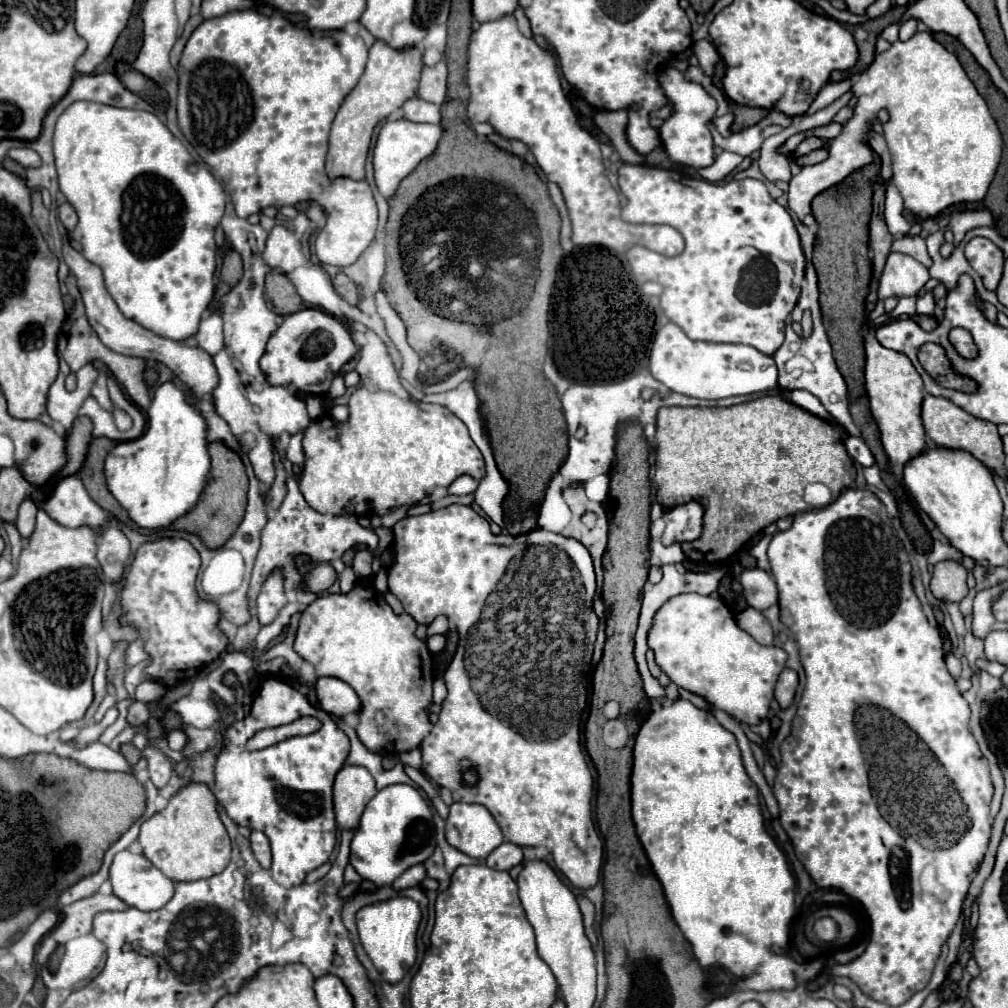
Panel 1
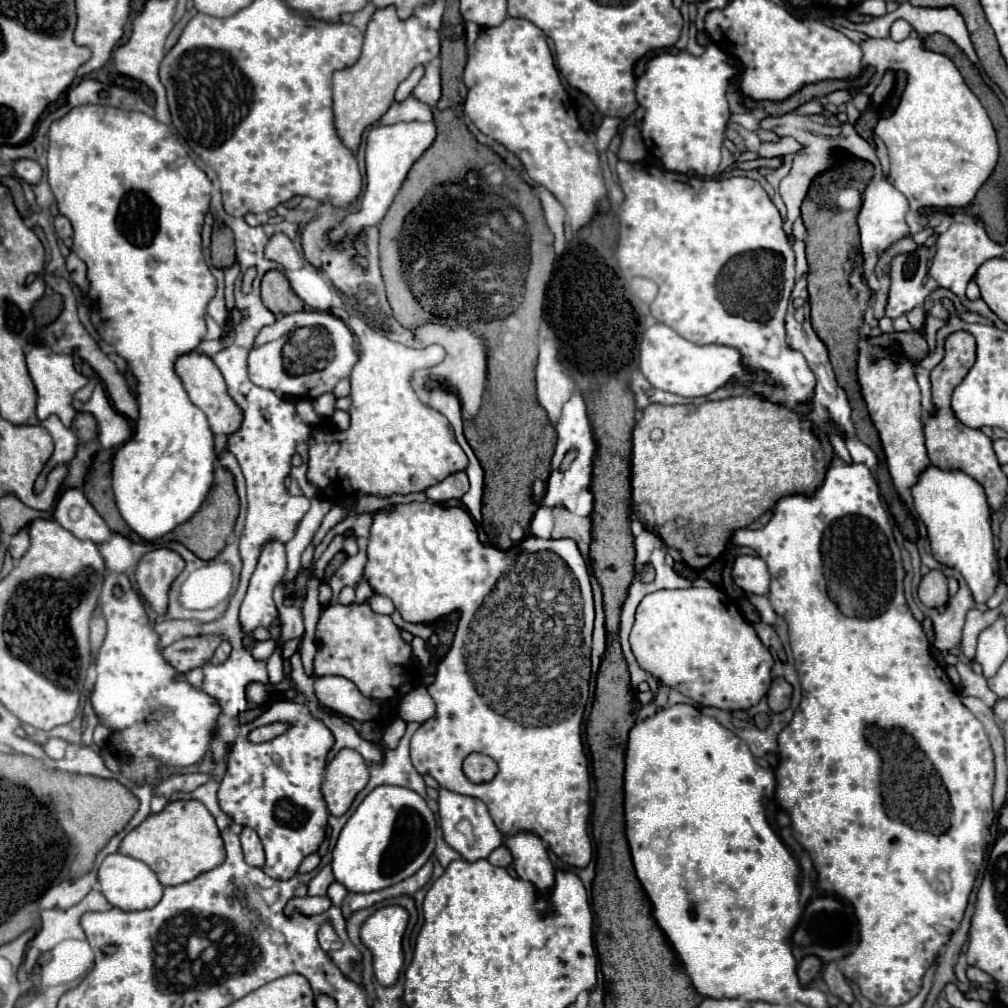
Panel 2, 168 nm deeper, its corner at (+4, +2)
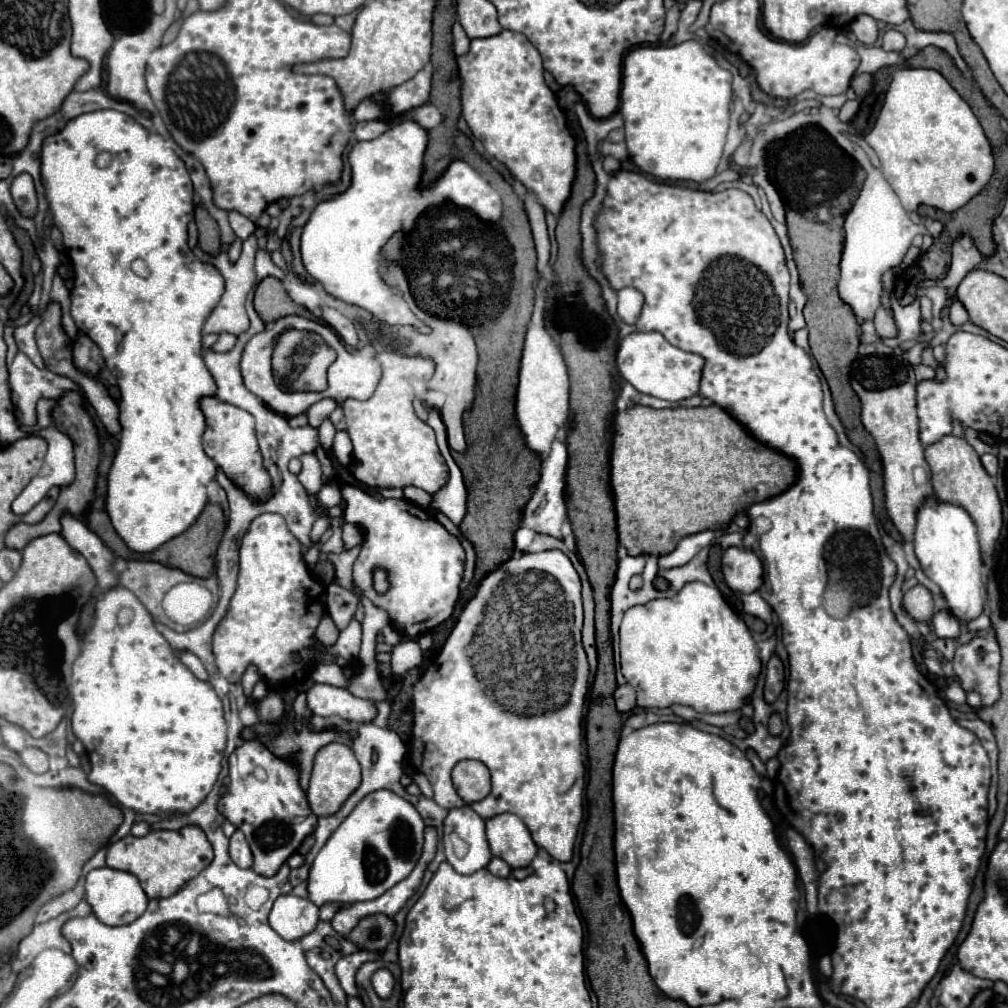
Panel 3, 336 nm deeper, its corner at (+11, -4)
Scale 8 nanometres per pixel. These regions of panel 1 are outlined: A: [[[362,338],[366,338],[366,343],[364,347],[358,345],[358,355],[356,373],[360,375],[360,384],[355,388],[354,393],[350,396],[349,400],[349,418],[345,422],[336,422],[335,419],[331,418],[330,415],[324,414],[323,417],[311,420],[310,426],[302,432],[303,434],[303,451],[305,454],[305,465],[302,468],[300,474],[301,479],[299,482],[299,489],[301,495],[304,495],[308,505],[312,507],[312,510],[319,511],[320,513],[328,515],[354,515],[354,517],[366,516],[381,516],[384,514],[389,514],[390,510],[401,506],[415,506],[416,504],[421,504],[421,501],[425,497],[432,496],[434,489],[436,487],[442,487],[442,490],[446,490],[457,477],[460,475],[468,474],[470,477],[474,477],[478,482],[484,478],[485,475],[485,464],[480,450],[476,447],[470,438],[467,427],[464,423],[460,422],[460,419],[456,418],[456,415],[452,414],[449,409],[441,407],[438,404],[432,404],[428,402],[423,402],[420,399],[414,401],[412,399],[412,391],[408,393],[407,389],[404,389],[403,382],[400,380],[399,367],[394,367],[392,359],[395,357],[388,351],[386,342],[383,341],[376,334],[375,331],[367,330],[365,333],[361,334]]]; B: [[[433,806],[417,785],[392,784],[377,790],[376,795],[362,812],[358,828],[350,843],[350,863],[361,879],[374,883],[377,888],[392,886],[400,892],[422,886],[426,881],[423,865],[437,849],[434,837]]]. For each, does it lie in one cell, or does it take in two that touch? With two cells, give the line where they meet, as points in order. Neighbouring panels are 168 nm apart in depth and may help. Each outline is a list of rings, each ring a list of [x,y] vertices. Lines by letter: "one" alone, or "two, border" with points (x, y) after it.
A: one
B: two, border (422, 864), (416, 863), (408, 867), (391, 885)

